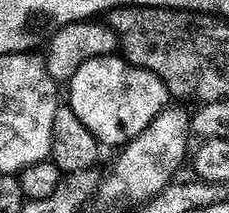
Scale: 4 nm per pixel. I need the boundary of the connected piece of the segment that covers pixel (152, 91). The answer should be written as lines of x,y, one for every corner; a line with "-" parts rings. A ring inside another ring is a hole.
116,54
86,60
80,65
78,72
74,72
74,76
68,79
66,89
66,104
74,112
74,116
78,116
78,120
82,120
86,128
90,128
96,141
105,147
125,146
170,102
166,84
162,84
162,80
154,76
154,72
144,66
135,66
127,58

